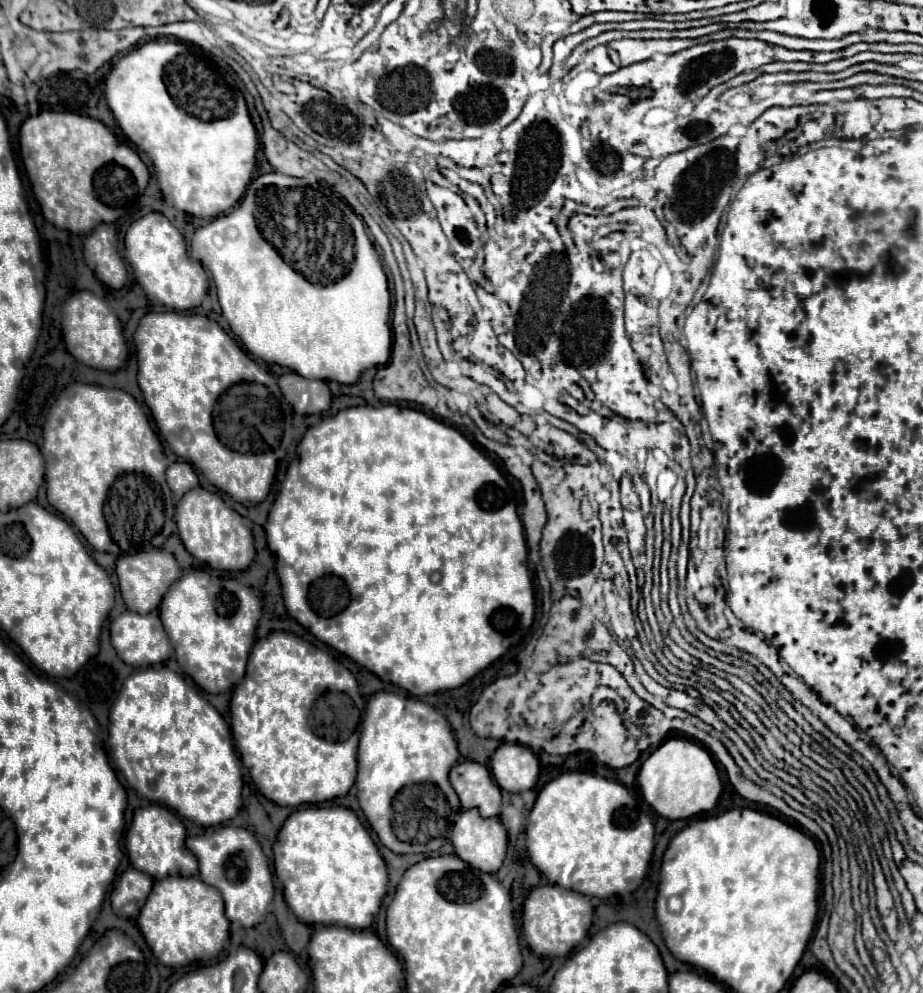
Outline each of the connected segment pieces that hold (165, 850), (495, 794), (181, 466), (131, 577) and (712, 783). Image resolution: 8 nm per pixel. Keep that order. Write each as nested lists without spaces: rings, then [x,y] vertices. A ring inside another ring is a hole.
[[[151,805],[145,809],[137,809],[133,813],[133,823],[125,837],[125,847],[133,867],[141,869],[143,873],[149,873],[153,879],[167,877],[173,873],[181,877],[197,875],[197,859],[185,847],[185,827],[179,817],[167,807]]]
[[[459,761],[449,773],[449,781],[459,795],[463,809],[477,807],[481,817],[499,815],[501,789],[485,765],[475,761]]]
[[[175,461],[167,467],[167,483],[175,497],[181,497],[183,493],[187,493],[193,487],[199,487],[197,475],[187,461]]]
[[[153,549],[153,551],[145,551],[145,553],[135,553],[135,555],[121,555],[117,559],[115,573],[119,577],[119,589],[121,589],[121,597],[123,597],[125,605],[135,613],[145,615],[159,607],[161,597],[167,593],[169,585],[173,581],[177,581],[177,577],[181,575],[181,569],[169,551]]]
[[[667,739],[639,771],[639,789],[643,799],[667,819],[687,819],[703,811],[711,811],[721,795],[717,767],[707,749],[689,739]]]

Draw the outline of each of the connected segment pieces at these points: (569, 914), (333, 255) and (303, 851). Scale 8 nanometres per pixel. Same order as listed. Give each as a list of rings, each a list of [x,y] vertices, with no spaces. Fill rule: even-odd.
[[[543,885],[533,889],[523,903],[521,933],[533,953],[541,957],[569,955],[588,937],[593,917],[593,905],[589,897],[563,889],[559,885]]]
[[[267,173],[267,175],[257,177],[249,185],[245,197],[241,199],[241,203],[237,207],[233,207],[229,213],[217,217],[209,225],[195,231],[195,235],[191,239],[191,257],[197,259],[213,275],[219,305],[223,309],[223,317],[227,319],[231,331],[241,339],[241,343],[245,345],[245,349],[253,357],[263,359],[265,363],[277,363],[281,367],[289,367],[307,379],[337,381],[337,383],[345,383],[345,385],[355,383],[365,369],[375,367],[375,365],[385,365],[385,361],[389,361],[389,353],[391,353],[391,327],[389,327],[391,295],[389,295],[387,277],[381,267],[379,255],[365,233],[363,219],[353,213],[353,209],[347,205],[347,201],[337,191],[333,191],[329,185],[317,181],[315,177],[295,179],[295,177],[287,177],[287,175],[279,175],[279,173]]]
[[[307,807],[293,811],[283,823],[277,841],[273,843],[275,875],[283,883],[285,901],[303,923],[345,925],[349,929],[367,929],[379,913],[387,891],[387,867],[373,843],[369,831],[359,817],[347,807]]]

